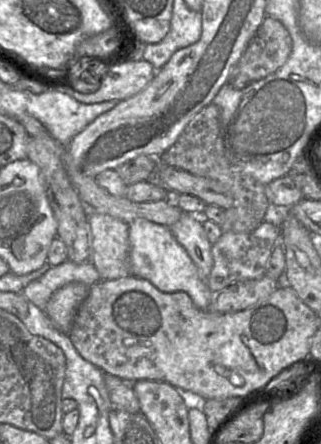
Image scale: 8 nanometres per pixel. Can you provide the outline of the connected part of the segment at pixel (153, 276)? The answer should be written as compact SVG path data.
M143 218L129 224L129 268L131 275L149 281L161 292L186 293L199 309L207 309L212 303L213 293L200 276L186 250L177 242L170 228Z

